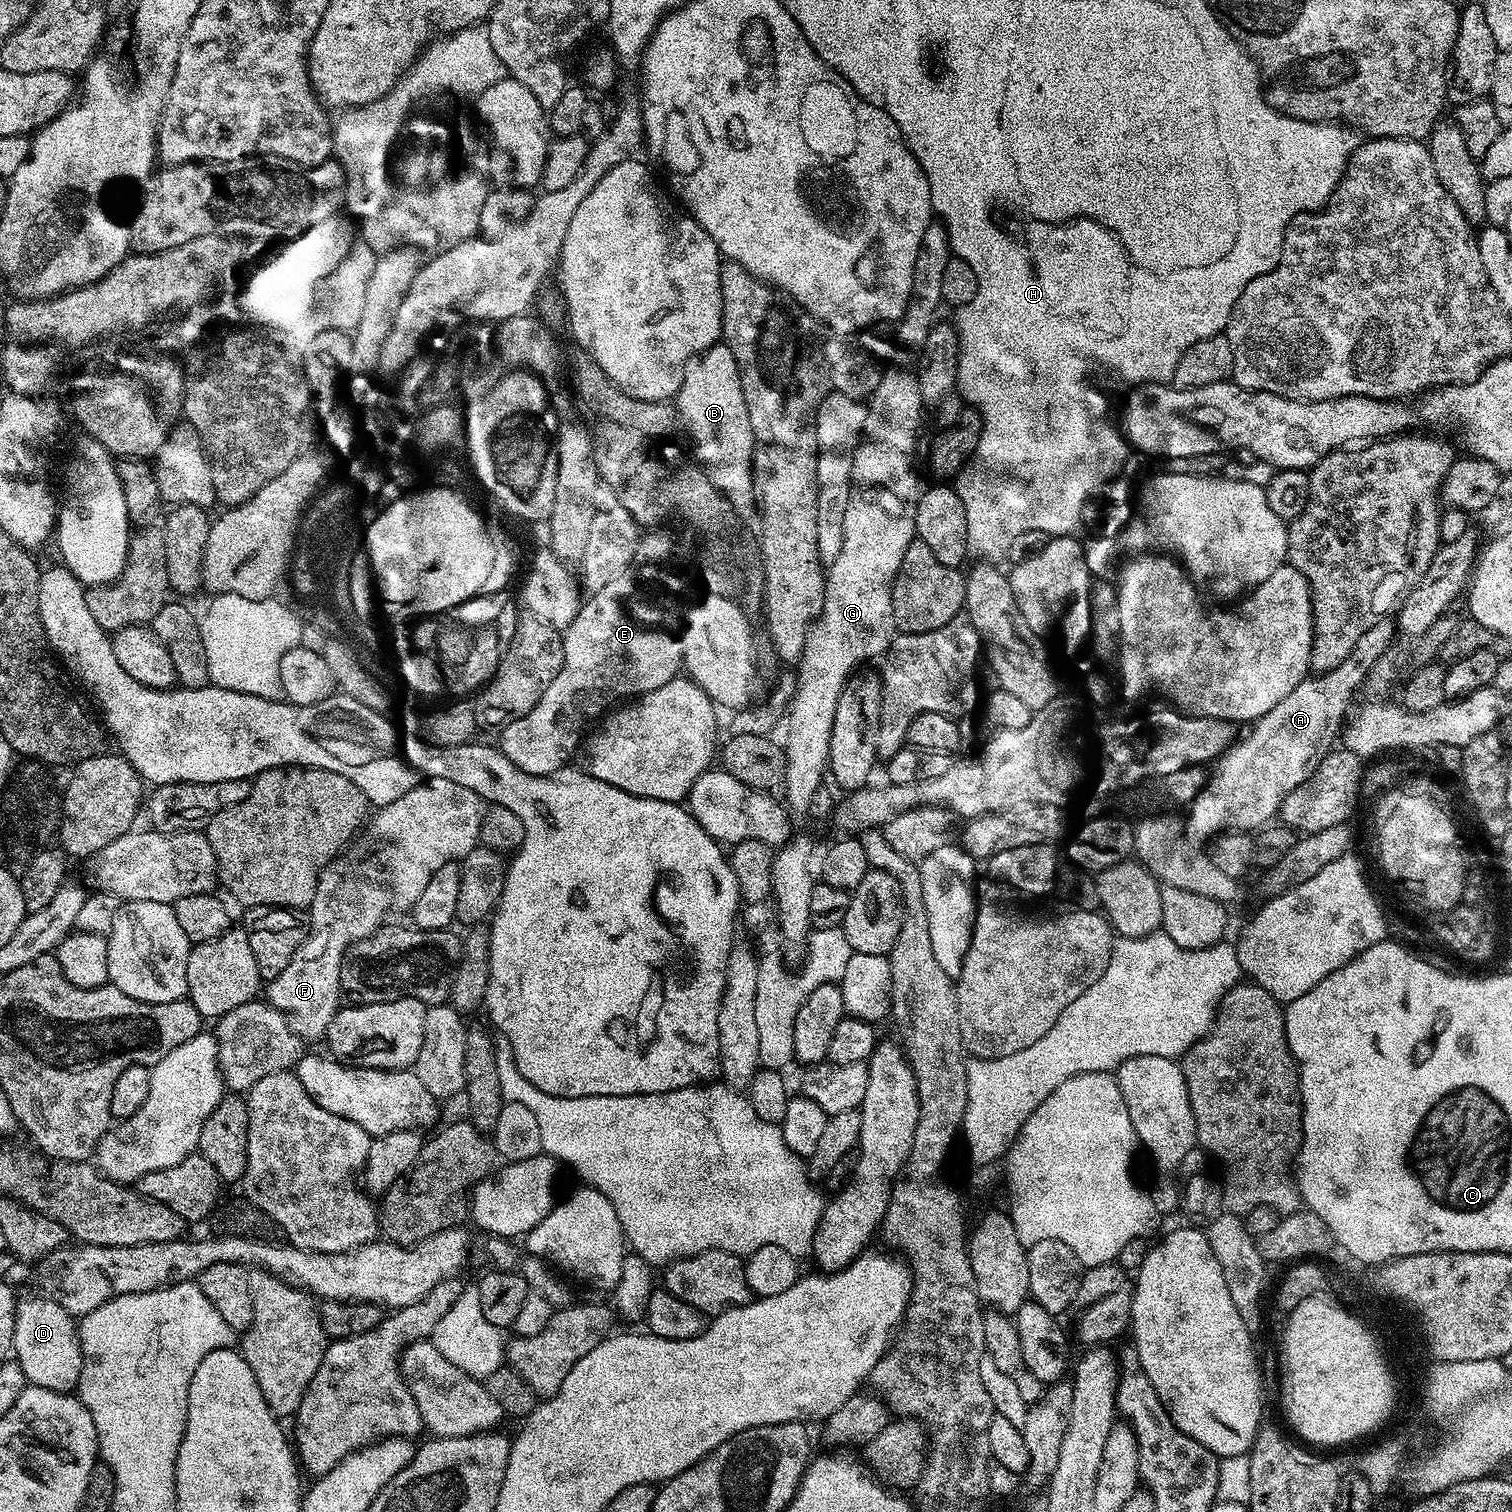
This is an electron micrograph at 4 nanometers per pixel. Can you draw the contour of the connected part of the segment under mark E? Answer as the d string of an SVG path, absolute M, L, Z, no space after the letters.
M664 530L645 531L628 568L610 582L606 582L602 590L591 593L581 603L574 622L562 632L562 670L554 674L554 682L546 686L546 694L538 698L538 706L534 706L530 714L499 729L498 747L506 754L506 758L510 758L510 762L514 762L514 766L518 766L518 770L541 776L565 767L571 761L568 759L581 747L582 737L589 727L587 724L592 719L595 721L603 717L613 706L629 698L644 696L650 690L658 690L658 686L666 686L666 682L681 675L684 667L682 608L676 605L676 595L683 590L684 580L668 565L676 552L675 546L672 545L672 536L668 532L660 531Z

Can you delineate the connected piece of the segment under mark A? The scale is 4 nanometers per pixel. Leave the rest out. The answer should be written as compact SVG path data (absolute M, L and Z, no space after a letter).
M1385 618L1370 626L1366 634L1358 638L1354 650L1350 650L1334 670L1309 675L1307 680L1294 686L1294 690L1290 690L1274 710L1259 716L1249 727L1252 729L1222 753L1214 764L1216 773L1207 777L1204 789L1187 809L1186 831L1189 837L1207 841L1222 832L1248 834L1253 831L1251 828L1263 829L1271 821L1268 819L1279 813L1286 794L1306 783L1325 756L1333 751L1356 691L1365 687L1368 671L1374 662L1393 647L1394 624L1390 621Z

